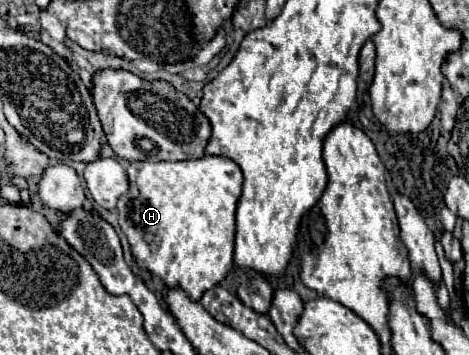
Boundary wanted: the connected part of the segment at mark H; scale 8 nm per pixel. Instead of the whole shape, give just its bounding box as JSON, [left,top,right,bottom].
[118,154,242,302]

